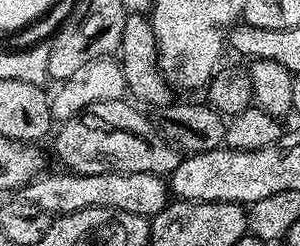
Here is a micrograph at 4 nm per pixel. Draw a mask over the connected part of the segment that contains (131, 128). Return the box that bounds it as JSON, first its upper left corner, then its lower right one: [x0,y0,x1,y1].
[53,98,180,176]

